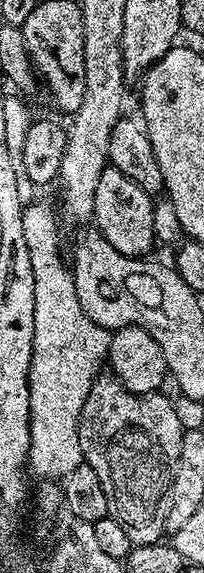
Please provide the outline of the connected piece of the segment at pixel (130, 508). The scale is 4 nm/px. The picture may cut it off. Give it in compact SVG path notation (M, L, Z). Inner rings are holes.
M100 373L90 385L78 417L78 440L83 462L88 463L94 473L98 473L98 481L102 481L102 490L108 498L108 514L111 519L118 521L118 525L122 525L126 537L130 537L133 545L158 543L166 535L164 526L168 490L172 488L172 478L178 465L185 429L178 421L175 402L162 394L130 392L114 374Z

